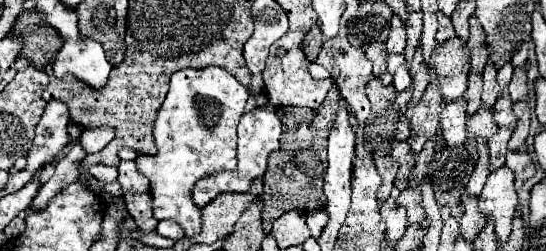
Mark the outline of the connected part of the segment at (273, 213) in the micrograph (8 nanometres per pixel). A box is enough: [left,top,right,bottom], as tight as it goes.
[263,85,341,231]

